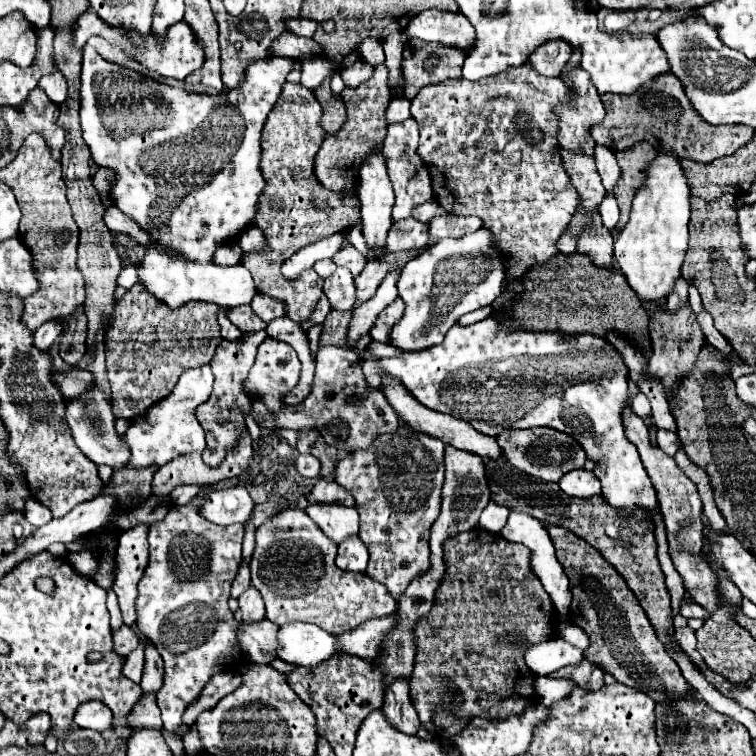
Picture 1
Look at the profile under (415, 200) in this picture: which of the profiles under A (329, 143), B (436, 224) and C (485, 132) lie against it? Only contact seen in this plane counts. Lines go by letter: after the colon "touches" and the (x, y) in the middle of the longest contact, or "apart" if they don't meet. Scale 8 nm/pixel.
A: touches (385, 135)
B: apart
C: touches (421, 158)

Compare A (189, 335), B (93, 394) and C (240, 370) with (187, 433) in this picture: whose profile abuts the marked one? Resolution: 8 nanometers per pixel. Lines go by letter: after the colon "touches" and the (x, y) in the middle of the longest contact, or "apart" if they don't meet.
A: touches (181, 374)
B: touches (127, 450)
C: touches (202, 403)

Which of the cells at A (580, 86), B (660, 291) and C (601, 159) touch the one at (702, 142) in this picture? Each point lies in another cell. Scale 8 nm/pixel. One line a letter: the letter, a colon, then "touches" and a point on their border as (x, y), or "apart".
A: touches (599, 122)
B: touches (673, 151)
C: touches (606, 146)

